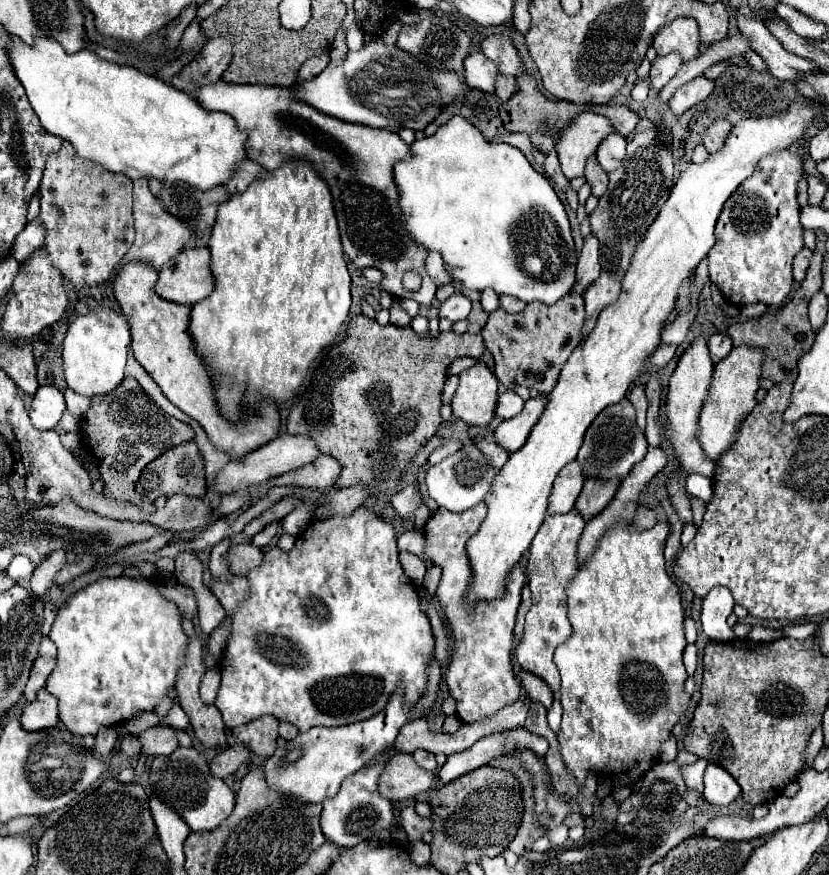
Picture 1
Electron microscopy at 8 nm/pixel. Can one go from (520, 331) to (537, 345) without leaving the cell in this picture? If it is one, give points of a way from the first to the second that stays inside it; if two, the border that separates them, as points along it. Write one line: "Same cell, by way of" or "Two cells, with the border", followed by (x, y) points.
Same cell, by way of (529, 338)

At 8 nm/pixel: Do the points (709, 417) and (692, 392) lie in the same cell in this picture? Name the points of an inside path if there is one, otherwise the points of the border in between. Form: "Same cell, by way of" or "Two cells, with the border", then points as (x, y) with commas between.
Two cells, with the border (714, 364), (707, 398), (699, 413), (697, 439), (705, 457), (716, 464)

